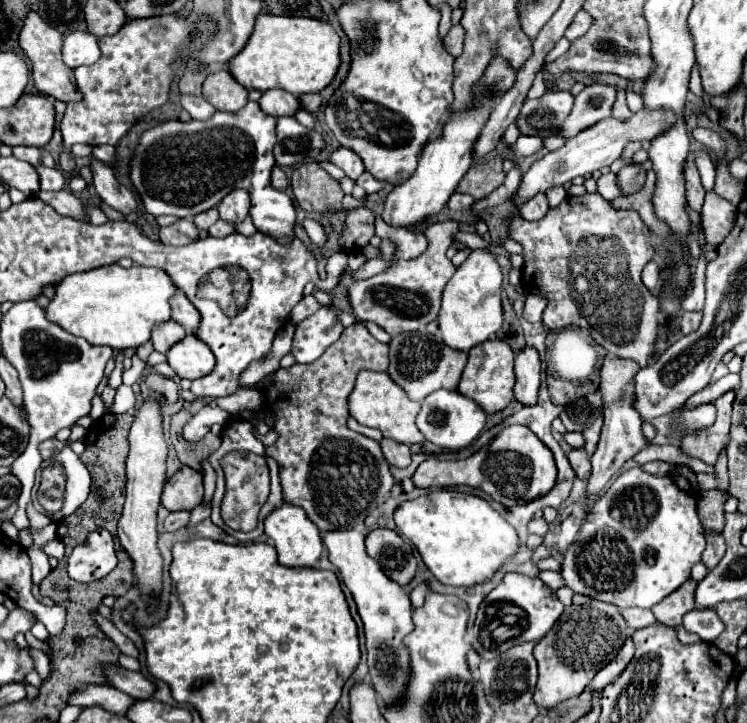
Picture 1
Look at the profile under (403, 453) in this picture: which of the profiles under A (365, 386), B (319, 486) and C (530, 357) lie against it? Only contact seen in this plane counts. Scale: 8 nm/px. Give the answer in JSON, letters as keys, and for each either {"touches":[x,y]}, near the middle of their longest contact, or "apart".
{"A":{"touches":[398,441]},"B":{"touches":[384,457]},"C":"apart"}

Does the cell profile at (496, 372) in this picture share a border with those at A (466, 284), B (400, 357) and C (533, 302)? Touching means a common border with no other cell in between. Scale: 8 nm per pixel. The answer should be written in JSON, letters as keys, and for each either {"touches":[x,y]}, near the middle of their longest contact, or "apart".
{"A":{"touches":[481,342]},"B":{"touches":[462,370]},"C":"apart"}

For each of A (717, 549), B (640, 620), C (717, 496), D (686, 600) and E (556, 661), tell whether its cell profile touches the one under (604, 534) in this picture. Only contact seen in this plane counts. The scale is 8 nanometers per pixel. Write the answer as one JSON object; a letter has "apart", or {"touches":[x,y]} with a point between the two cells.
{"A":{"touches":[704,547]},"B":{"touches":[636,607]},"C":{"touches":[698,515]},"D":{"touches":[670,594]},"E":{"touches":[607,602]}}

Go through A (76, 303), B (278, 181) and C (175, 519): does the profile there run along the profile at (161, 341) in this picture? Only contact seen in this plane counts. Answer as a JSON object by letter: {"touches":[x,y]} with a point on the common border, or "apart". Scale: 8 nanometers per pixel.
{"A":{"touches":[158,325]},"B":"apart","C":"apart"}

